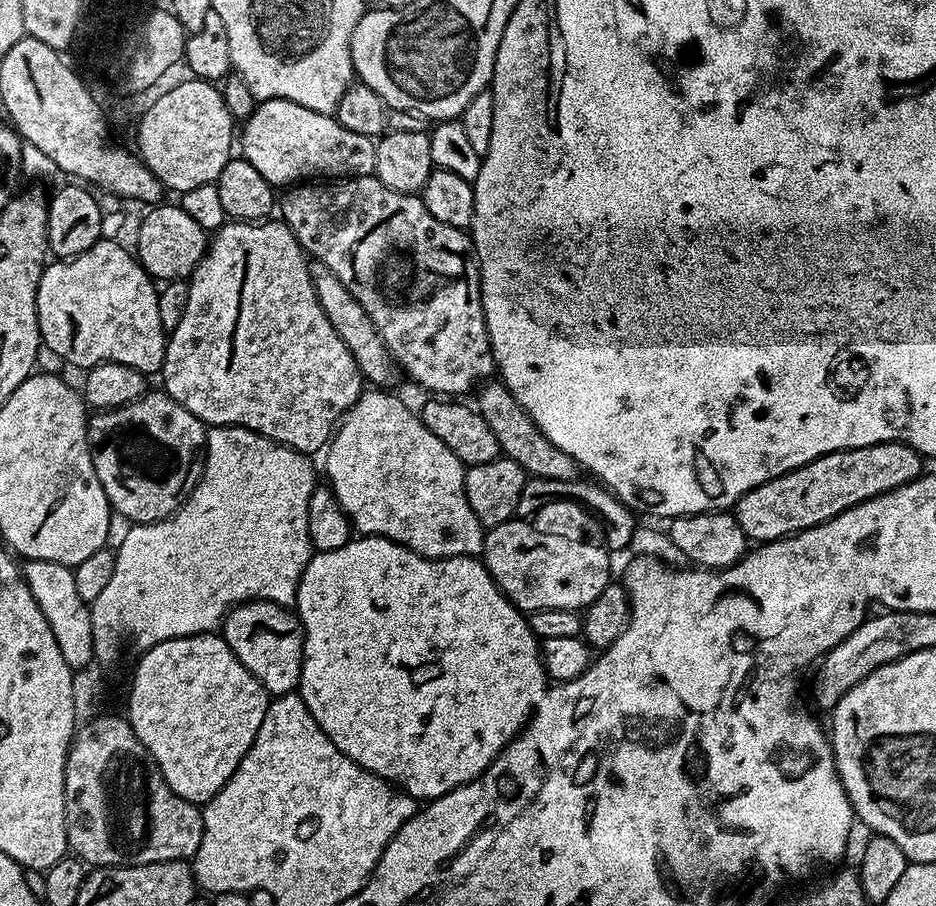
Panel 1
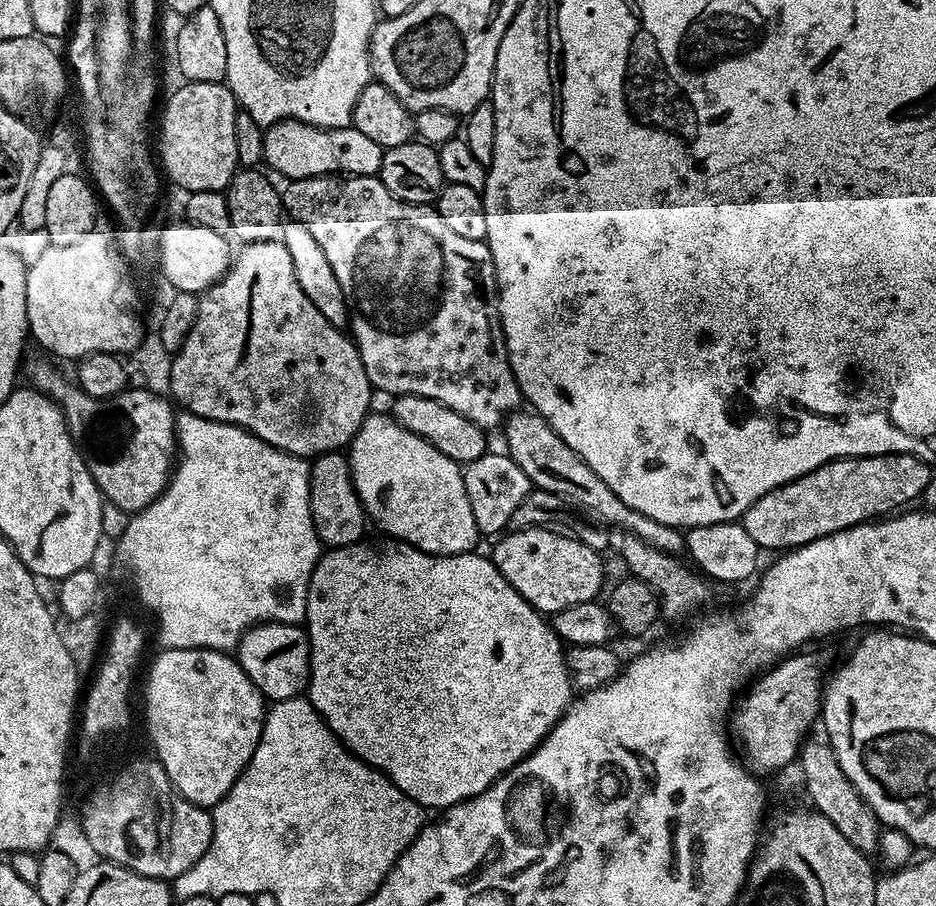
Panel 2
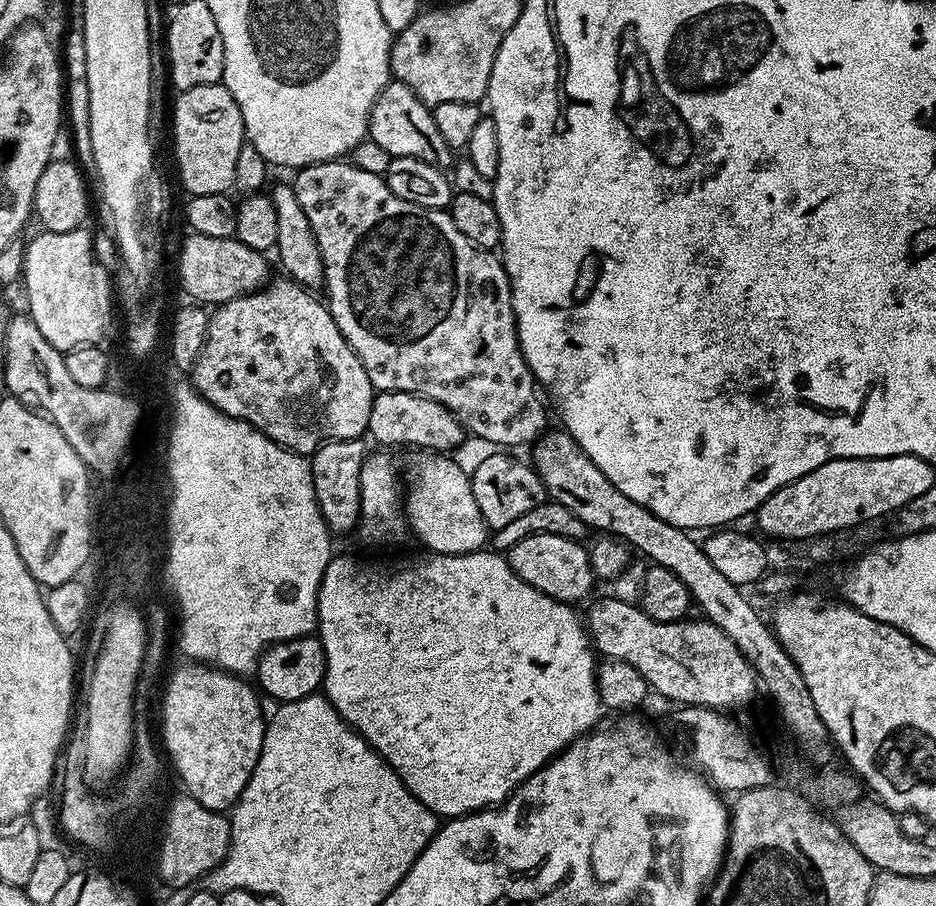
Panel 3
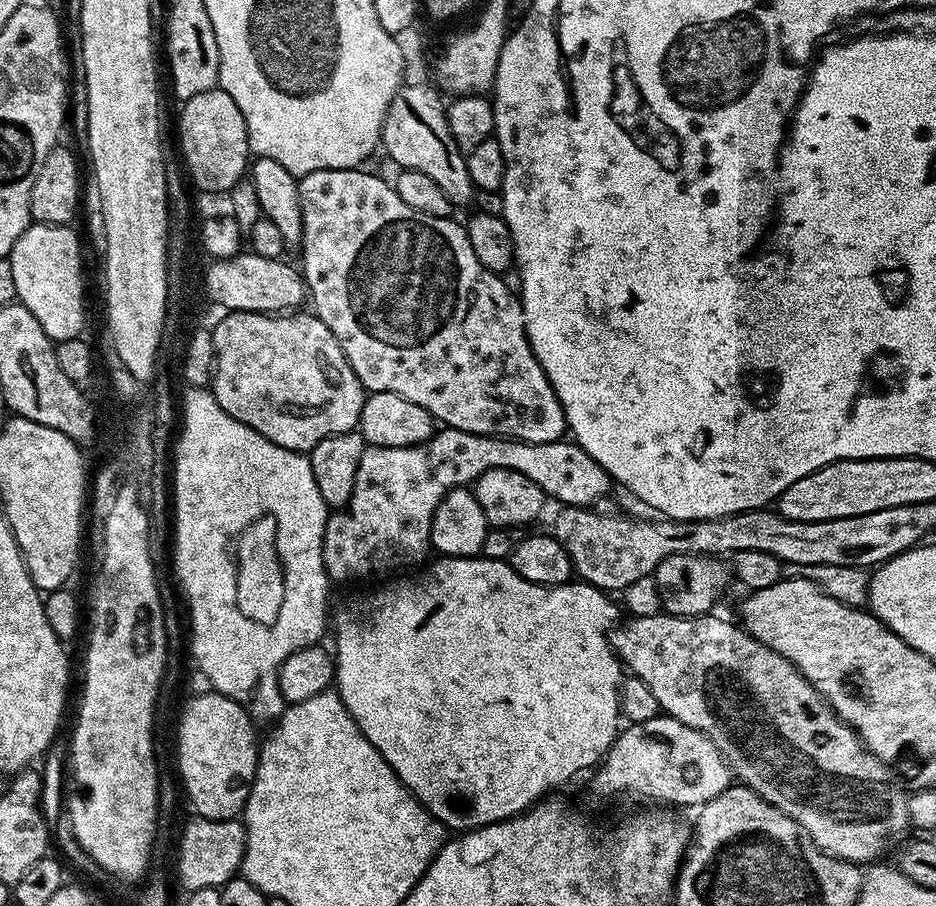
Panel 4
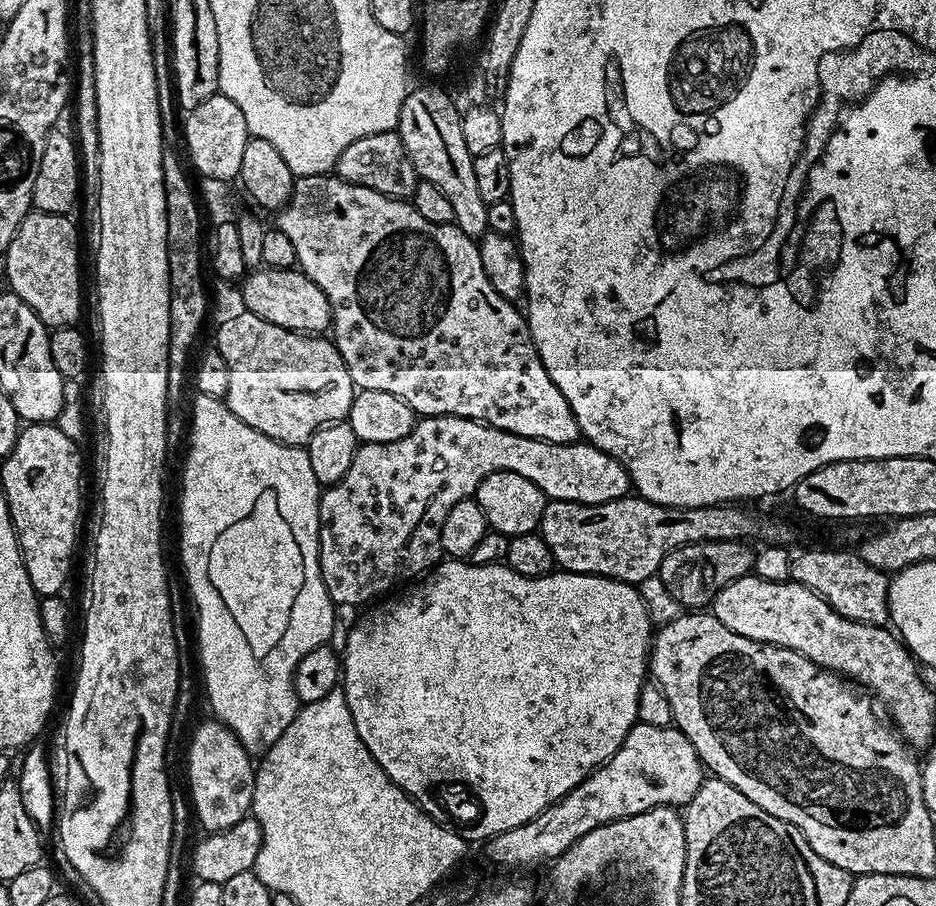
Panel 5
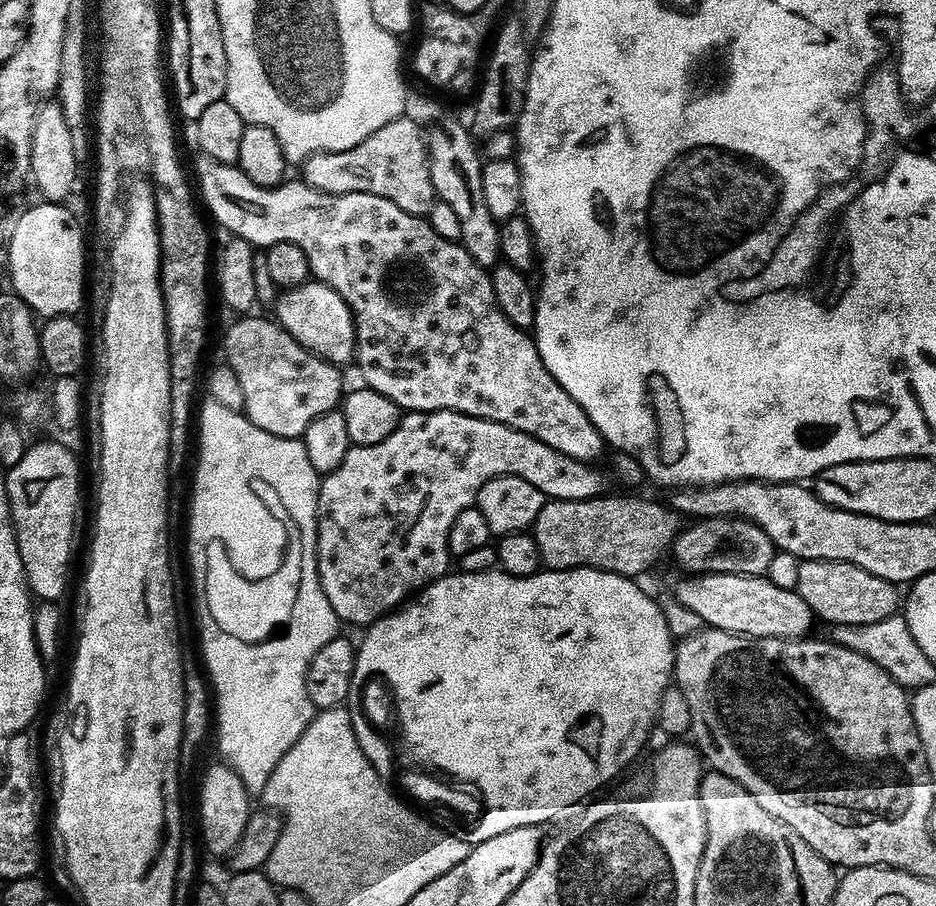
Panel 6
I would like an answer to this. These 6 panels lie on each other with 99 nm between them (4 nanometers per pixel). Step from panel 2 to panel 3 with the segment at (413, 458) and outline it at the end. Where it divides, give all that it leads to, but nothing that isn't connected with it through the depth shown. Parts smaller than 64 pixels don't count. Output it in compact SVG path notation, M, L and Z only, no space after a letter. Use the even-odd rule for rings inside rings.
M432 454L427 458L428 464L417 466L416 488L407 489L404 501L411 535L417 536L429 552L461 556L481 551L489 539L490 529L478 510L478 502L474 502L469 473L463 472L447 455Z

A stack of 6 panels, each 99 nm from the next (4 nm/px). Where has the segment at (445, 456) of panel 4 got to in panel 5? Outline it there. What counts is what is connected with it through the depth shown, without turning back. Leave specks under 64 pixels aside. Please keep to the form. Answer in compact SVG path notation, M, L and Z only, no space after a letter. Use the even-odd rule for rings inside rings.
M426 416L417 419L414 430L406 434L406 438L398 438L398 442L386 442L385 444L360 444L354 454L354 462L350 462L350 470L346 470L346 478L342 478L336 484L327 485L320 494L320 573L322 582L330 594L332 603L337 606L343 604L368 604L375 596L384 598L389 595L391 588L399 589L403 580L415 581L423 577L425 573L436 567L442 560L440 547L440 531L454 506L458 502L475 497L482 478L486 478L495 472L513 472L522 474L522 478L530 478L538 490L542 490L549 500L569 500L579 504L601 504L602 502L614 502L629 495L632 488L632 480L628 472L610 454L603 452L601 448L595 448L587 442L575 444L551 444L545 440L526 438L518 434L510 434L506 430L492 428L489 424L481 424L479 420L467 420L461 416Z

